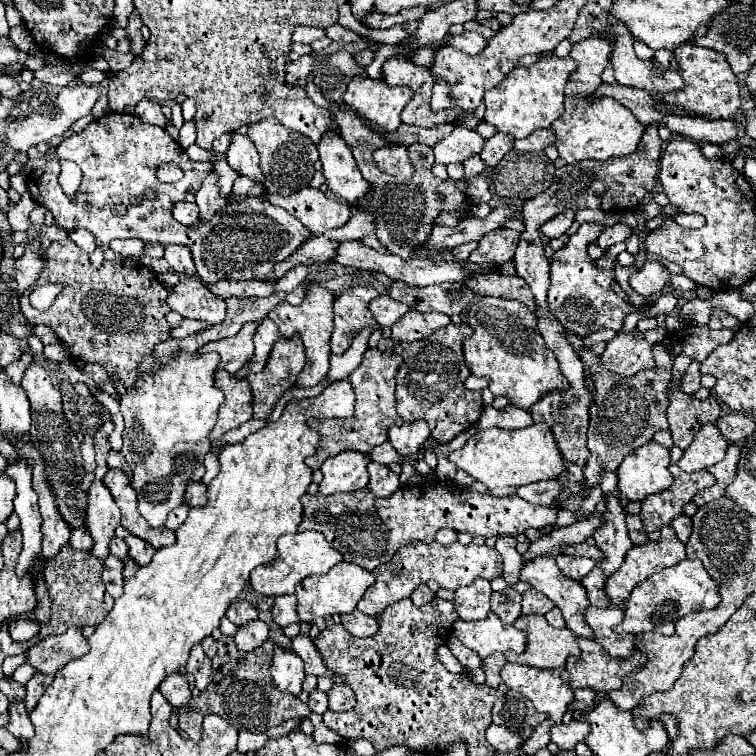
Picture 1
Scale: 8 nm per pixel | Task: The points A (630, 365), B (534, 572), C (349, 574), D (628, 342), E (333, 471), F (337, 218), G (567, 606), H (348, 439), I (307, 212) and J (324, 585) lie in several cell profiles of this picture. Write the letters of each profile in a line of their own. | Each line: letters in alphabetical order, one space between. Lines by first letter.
A D
B G
C J
E
F I
H

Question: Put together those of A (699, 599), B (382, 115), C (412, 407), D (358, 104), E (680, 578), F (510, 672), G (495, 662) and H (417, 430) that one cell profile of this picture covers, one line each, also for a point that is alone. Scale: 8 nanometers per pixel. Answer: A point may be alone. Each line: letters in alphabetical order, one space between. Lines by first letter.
A E
B D
C
F
G
H

